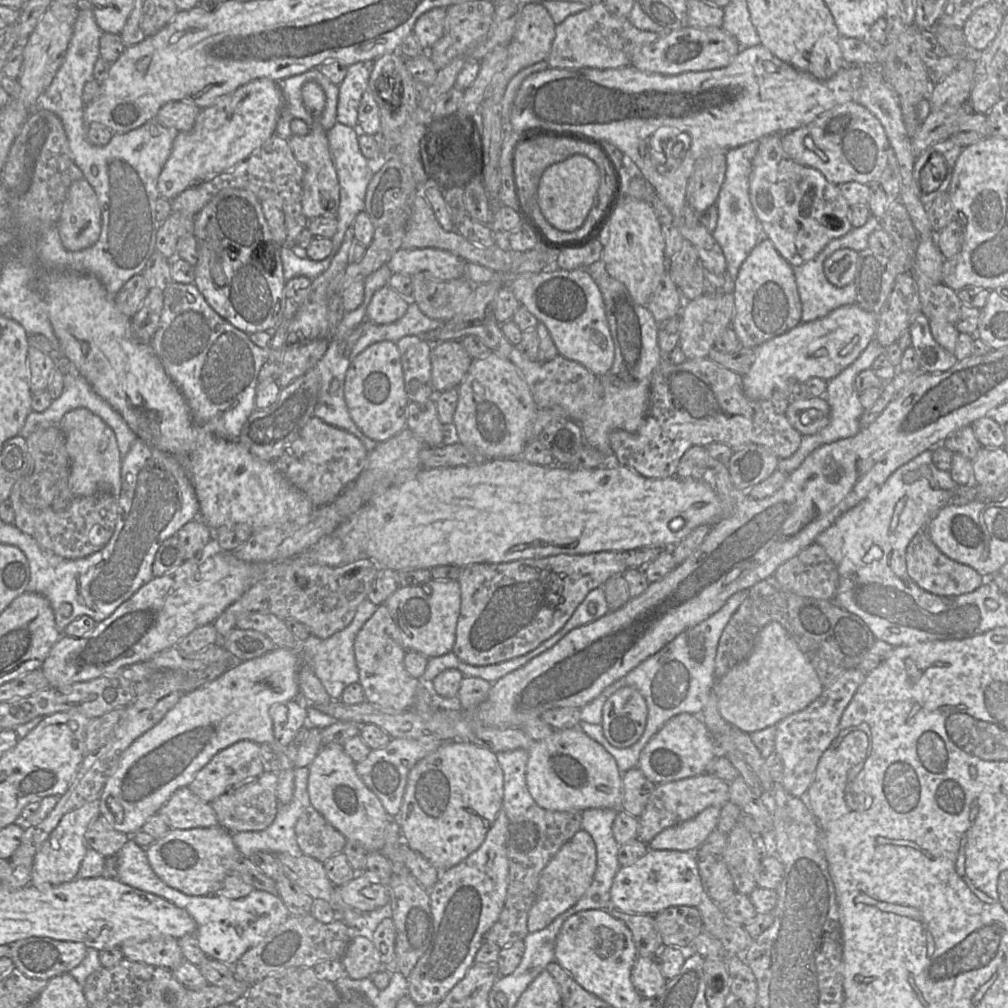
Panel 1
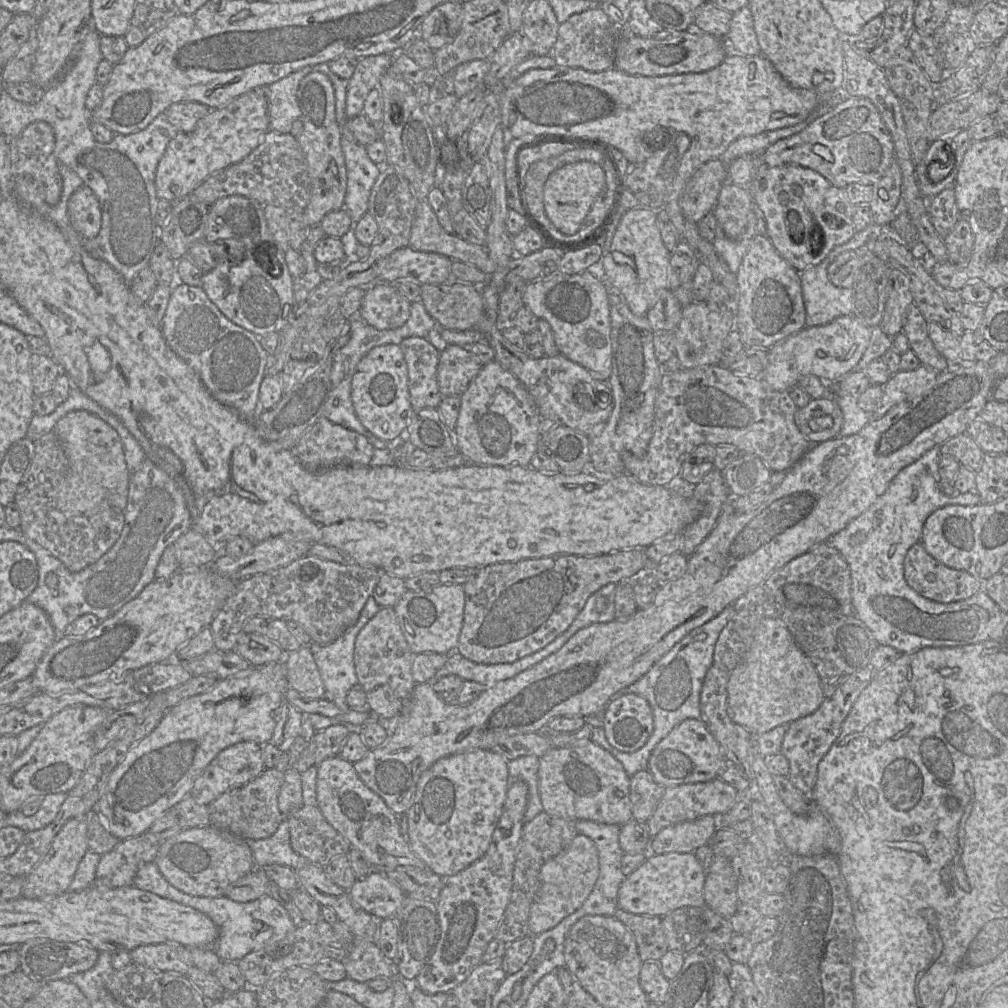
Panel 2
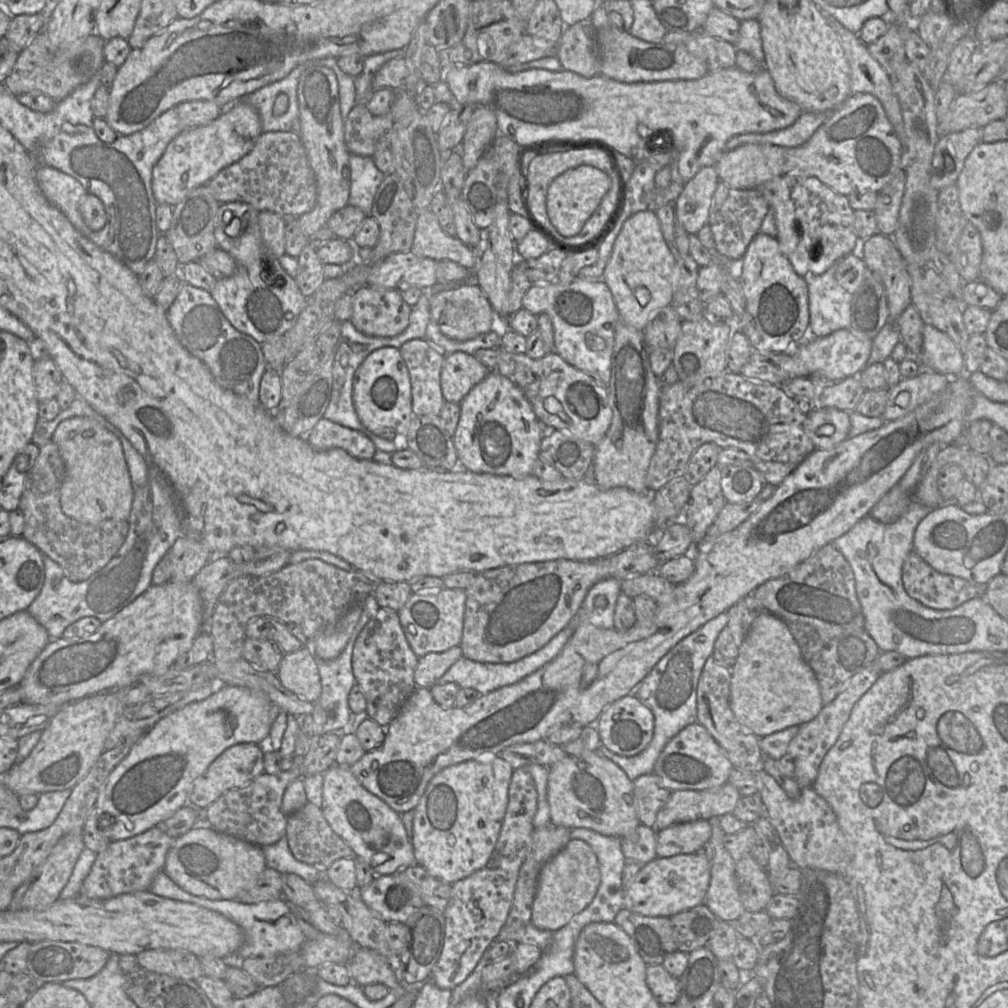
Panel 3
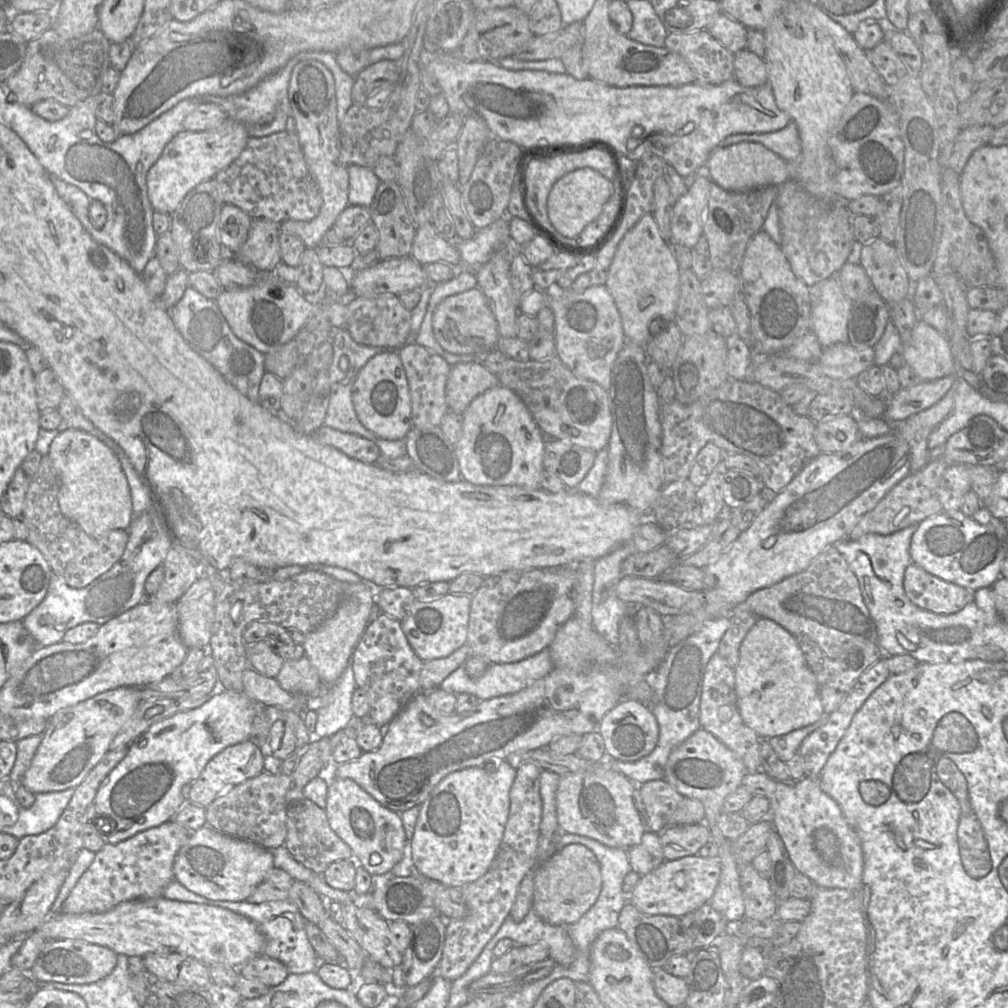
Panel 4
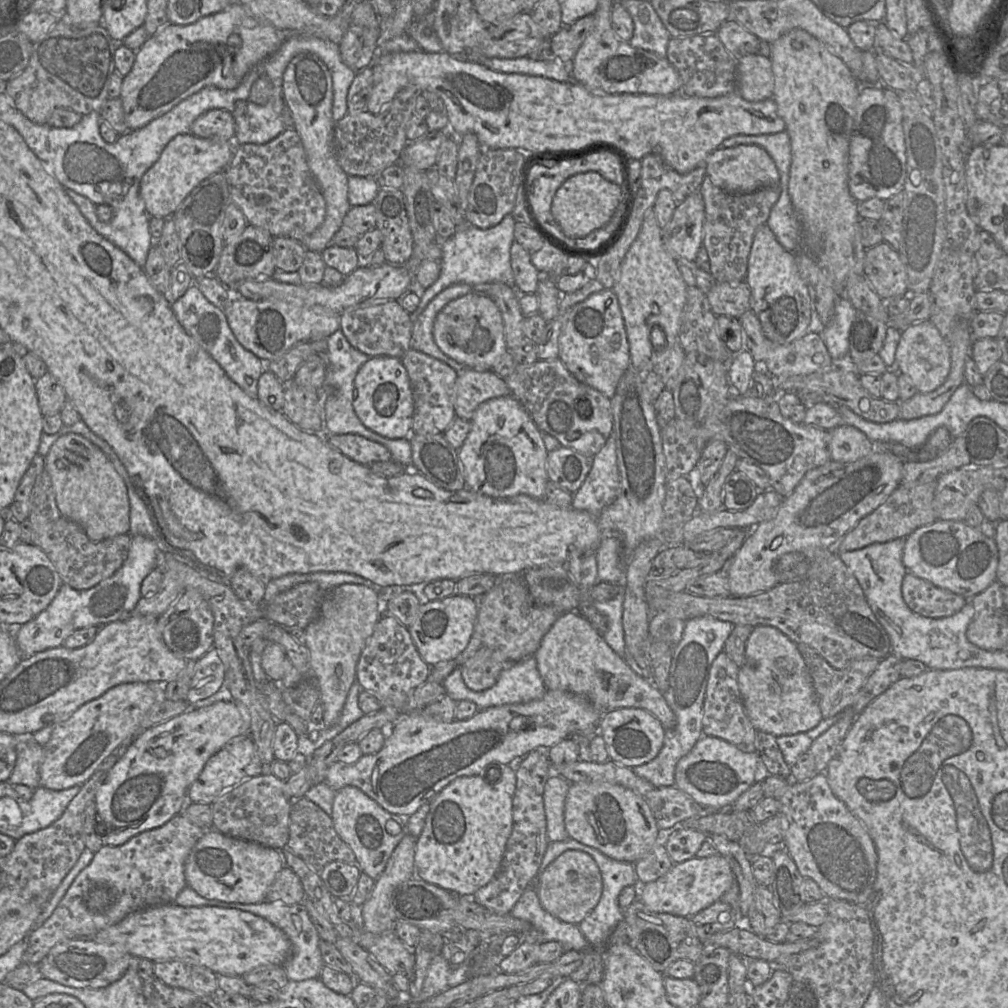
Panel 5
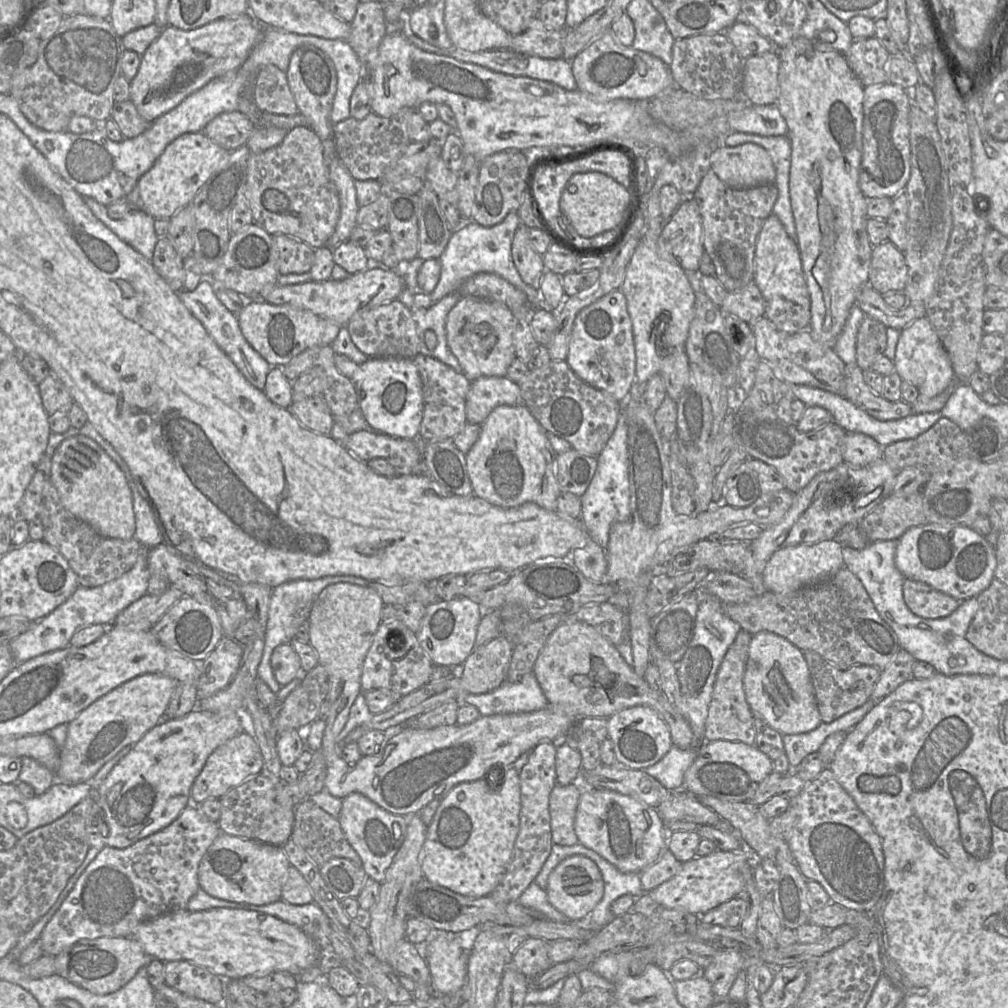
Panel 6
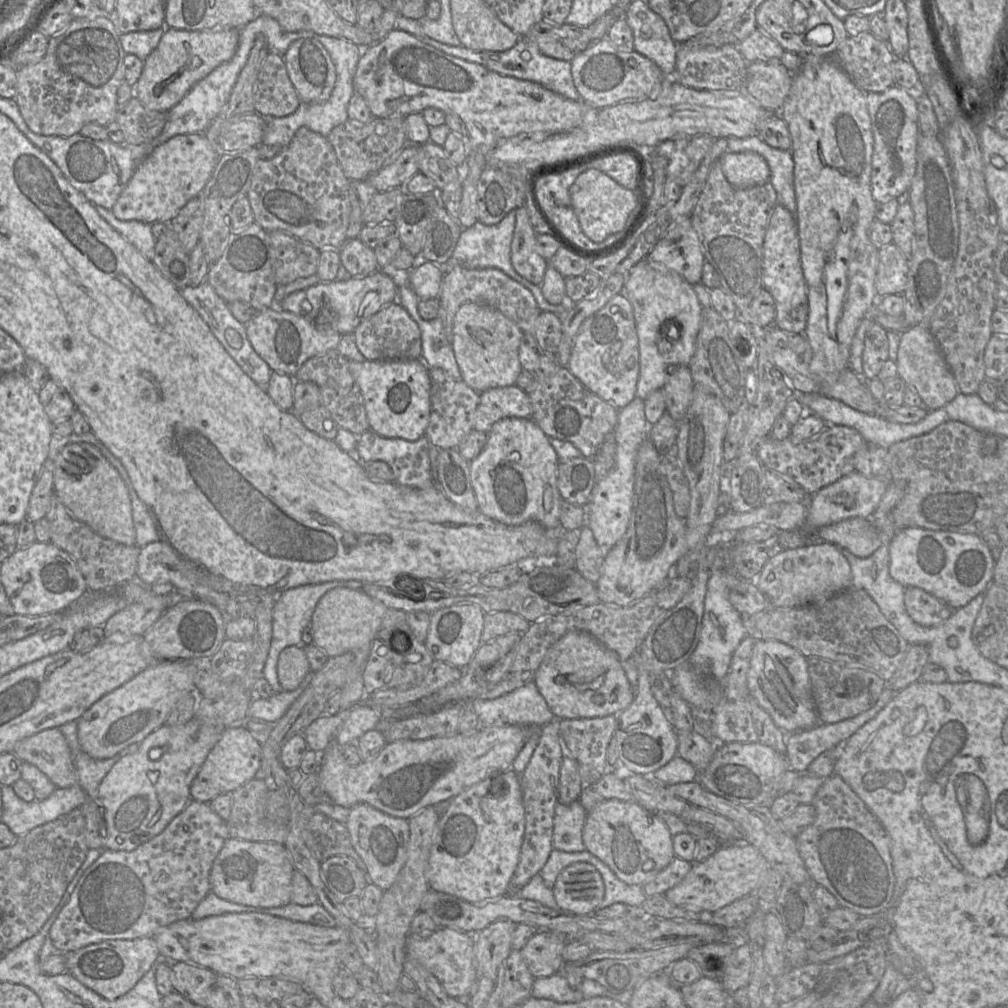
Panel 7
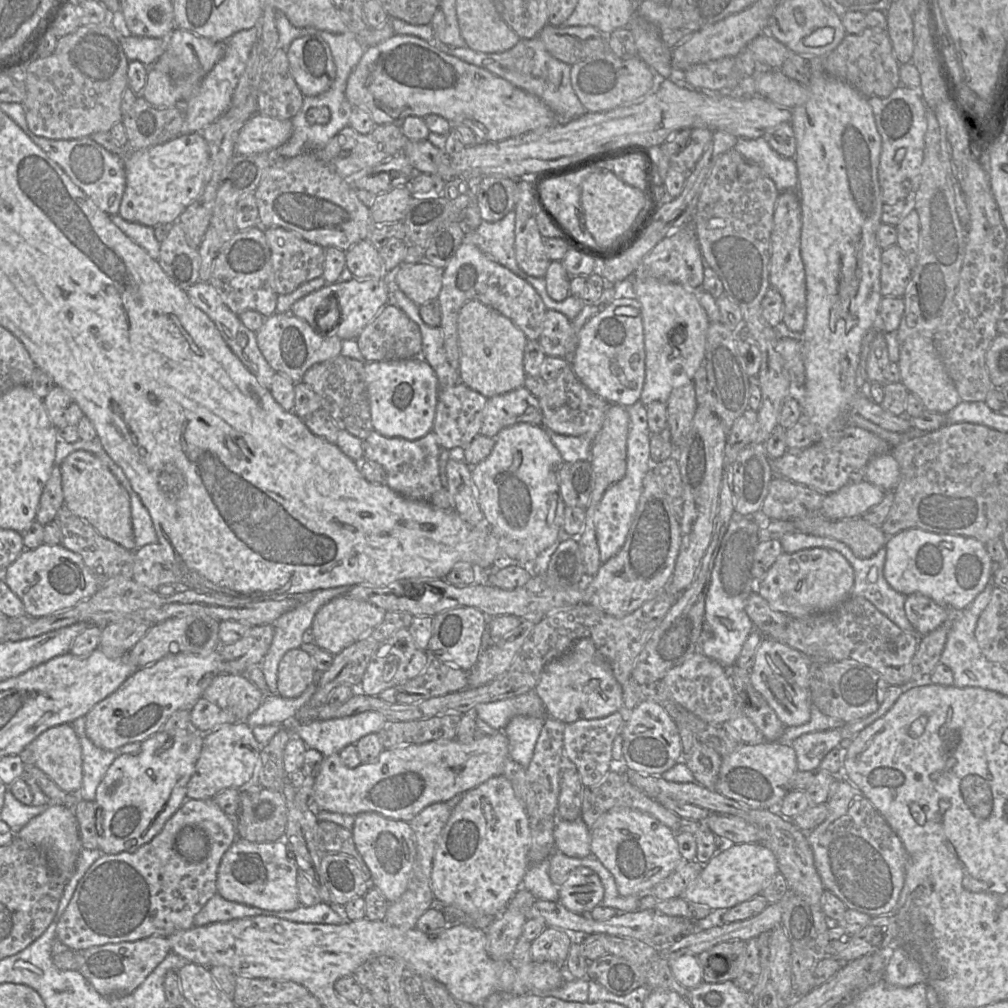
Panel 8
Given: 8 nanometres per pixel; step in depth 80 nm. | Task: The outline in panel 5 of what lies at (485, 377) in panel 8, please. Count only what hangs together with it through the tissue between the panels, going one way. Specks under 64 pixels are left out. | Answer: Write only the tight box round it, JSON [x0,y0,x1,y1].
[433,290,508,371]

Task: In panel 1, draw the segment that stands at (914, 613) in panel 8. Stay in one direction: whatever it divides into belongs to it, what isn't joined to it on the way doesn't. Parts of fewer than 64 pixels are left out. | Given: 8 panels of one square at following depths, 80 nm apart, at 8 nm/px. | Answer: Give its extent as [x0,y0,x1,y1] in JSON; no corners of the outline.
[906,530,986,596]

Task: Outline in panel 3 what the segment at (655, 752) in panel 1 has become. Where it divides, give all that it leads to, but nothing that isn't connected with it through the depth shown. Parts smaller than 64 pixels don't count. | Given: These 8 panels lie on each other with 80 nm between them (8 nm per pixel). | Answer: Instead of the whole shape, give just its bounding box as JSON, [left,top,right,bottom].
[653,721,733,791]

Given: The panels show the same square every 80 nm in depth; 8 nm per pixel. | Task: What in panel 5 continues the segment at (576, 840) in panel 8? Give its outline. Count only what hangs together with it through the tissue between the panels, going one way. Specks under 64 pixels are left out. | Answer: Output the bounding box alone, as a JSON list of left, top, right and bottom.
[544,772,571,842]

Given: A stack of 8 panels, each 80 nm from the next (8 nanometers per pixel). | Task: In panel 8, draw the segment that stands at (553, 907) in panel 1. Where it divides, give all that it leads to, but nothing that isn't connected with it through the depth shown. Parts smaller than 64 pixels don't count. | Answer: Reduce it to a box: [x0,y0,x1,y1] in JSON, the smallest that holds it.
[558,866,604,915]

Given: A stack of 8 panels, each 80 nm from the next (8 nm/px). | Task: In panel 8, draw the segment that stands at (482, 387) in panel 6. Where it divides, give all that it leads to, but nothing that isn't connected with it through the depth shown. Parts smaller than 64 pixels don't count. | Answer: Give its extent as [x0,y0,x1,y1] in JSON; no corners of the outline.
[480,387,543,438]

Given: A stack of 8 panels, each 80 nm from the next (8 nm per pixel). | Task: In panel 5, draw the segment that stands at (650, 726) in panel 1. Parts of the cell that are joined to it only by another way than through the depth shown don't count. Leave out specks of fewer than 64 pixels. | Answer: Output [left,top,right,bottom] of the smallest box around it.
[633,616,733,787]

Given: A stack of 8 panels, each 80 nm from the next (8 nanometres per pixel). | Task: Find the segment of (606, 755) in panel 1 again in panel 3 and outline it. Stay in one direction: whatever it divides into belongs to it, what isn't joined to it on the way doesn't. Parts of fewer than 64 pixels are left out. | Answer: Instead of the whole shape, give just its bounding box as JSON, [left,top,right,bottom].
[547,751,640,837]

